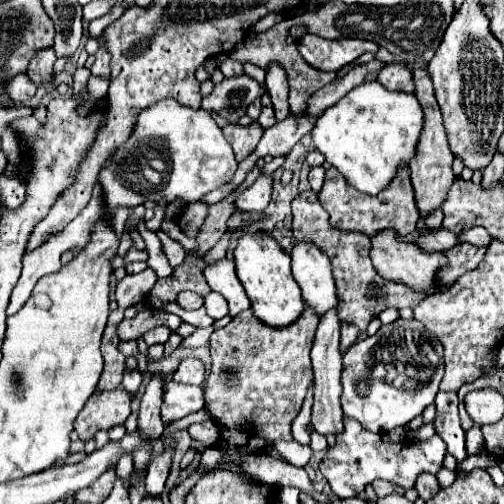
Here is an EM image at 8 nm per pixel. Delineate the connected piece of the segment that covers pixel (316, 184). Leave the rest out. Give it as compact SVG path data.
M322 166L312 167L310 173L308 173L308 181L310 181L310 187L318 193L322 189L322 183L324 183L325 169Z

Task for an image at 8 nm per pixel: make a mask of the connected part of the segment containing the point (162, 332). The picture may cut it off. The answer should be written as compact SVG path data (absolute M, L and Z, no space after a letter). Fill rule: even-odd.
M160 325L160 327L154 327L150 331L144 333L144 341L146 345L156 345L156 343L166 343L170 337L170 329L166 325Z

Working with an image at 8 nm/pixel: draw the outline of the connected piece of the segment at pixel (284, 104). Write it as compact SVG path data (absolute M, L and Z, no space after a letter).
M268 69L266 87L268 87L268 95L274 105L276 121L284 121L290 115L290 111L288 111L288 81L284 77L284 71L282 69Z

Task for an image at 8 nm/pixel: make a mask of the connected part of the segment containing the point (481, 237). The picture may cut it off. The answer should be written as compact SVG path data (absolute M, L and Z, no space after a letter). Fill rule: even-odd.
M480 227L468 229L468 231L460 233L460 243L464 243L464 241L468 241L472 245L488 245L490 243L490 233L486 229L480 229Z

